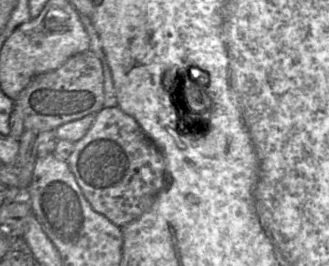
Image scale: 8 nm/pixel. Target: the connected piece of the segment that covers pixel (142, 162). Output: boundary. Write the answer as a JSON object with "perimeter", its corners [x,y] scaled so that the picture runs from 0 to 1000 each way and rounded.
{"perimeter":[[[359,398],[313,406],[286,440],[286,462],[261,508],[228,534],[204,613],[277,778],[347,846],[377,853],[444,797],[492,714],[502,688],[505,598],[416,455]]]}

